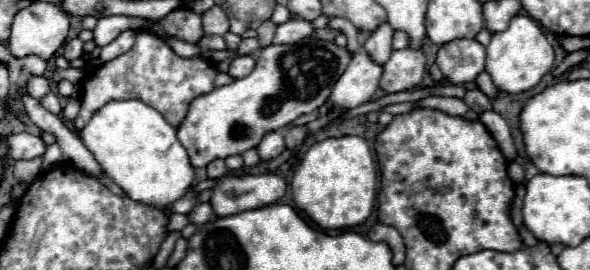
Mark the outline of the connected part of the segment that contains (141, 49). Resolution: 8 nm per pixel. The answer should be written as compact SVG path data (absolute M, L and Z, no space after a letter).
M140 30L134 46L126 54L102 64L92 76L86 76L82 80L82 104L72 124L76 130L82 130L92 118L92 114L98 112L104 104L112 100L136 98L156 108L166 118L166 122L178 128L188 112L190 102L214 90L214 78L216 66L210 60L202 56L180 58L160 36L150 30Z

